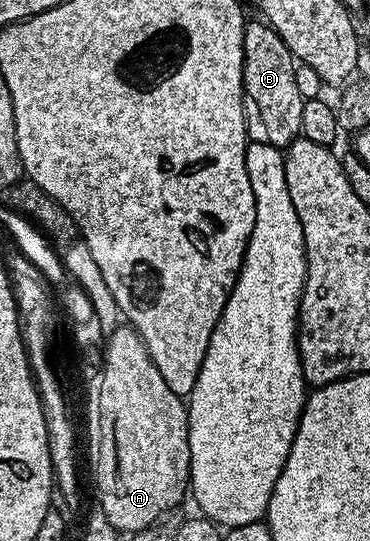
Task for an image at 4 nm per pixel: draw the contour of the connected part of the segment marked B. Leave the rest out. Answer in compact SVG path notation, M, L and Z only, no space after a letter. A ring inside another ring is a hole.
M267 22L260 24L245 23L244 26L244 94L245 97L256 107L255 118L248 122L248 139L258 144L269 144L281 150L287 149L289 144L294 143L300 136L300 127L302 126L302 106L305 99L298 92L295 70L297 61L292 59L290 50L286 42L269 26Z

